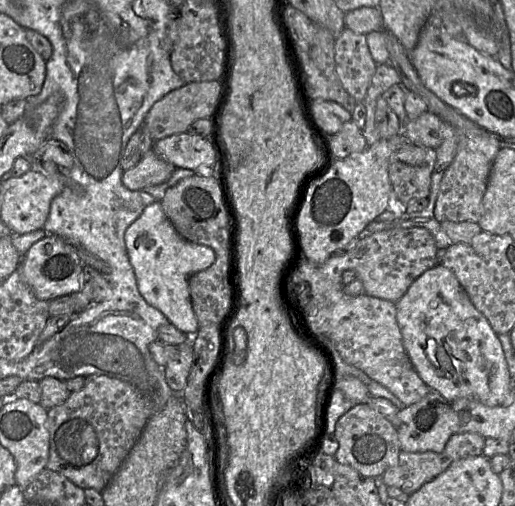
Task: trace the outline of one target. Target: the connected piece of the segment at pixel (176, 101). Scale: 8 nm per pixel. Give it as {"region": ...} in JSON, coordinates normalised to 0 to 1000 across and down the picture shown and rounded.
{"region":[[[421,158],[361,164],[307,198],[289,217],[278,247],[299,279],[336,265],[359,263],[371,243],[404,231],[416,211],[425,178],[427,170]]]}

